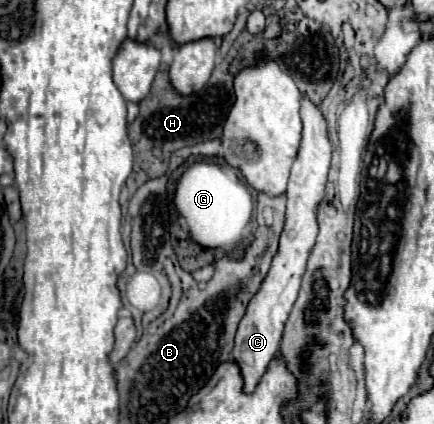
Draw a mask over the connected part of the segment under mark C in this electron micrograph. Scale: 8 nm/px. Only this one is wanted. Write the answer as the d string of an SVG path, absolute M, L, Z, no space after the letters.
M302 96L302 108L300 108L300 118L302 118L302 142L298 156L292 164L292 174L288 180L288 208L286 208L286 226L280 236L280 250L272 260L270 272L266 274L262 288L258 294L252 298L248 304L246 316L242 318L238 332L236 332L236 344L234 344L234 354L232 360L240 366L240 374L244 380L244 394L252 394L264 376L268 364L272 358L278 354L282 330L286 324L286 318L292 310L292 304L298 298L300 290L300 280L306 270L306 260L310 254L310 248L316 242L316 210L318 204L324 198L324 186L326 186L326 176L328 176L328 166L330 166L330 140L328 140L328 128L326 128L326 118L322 110L308 98Z

